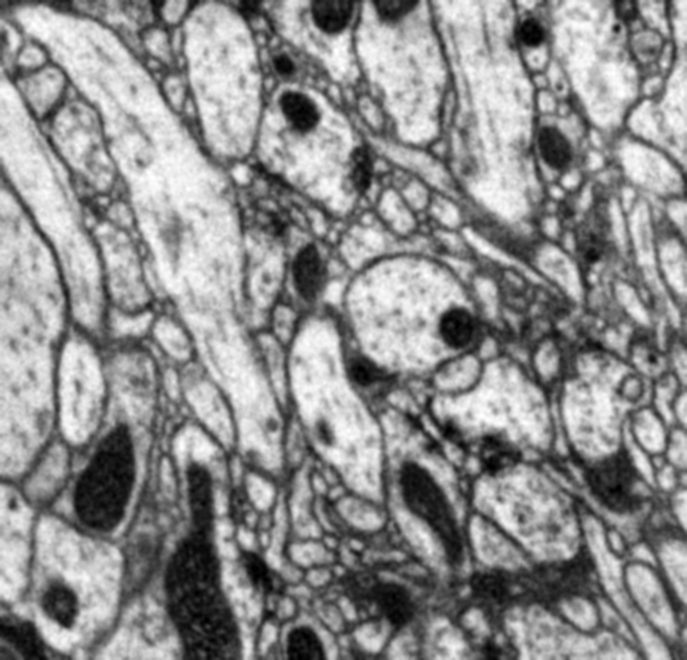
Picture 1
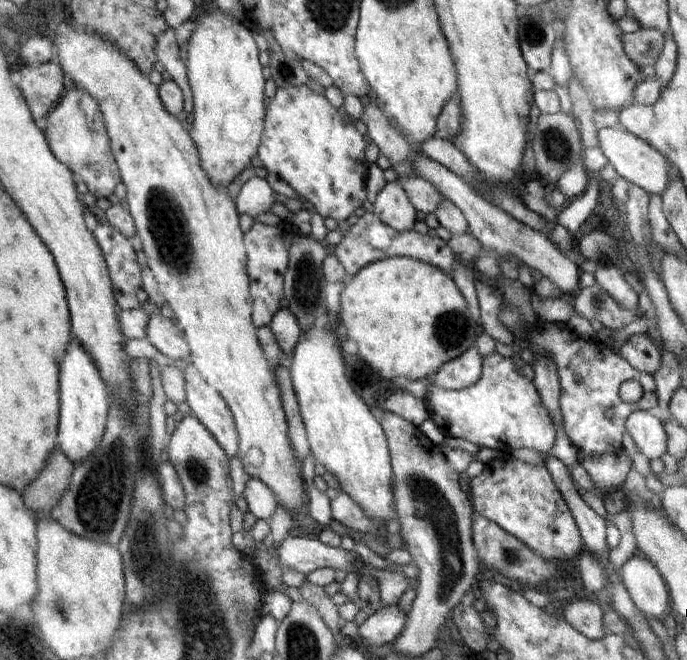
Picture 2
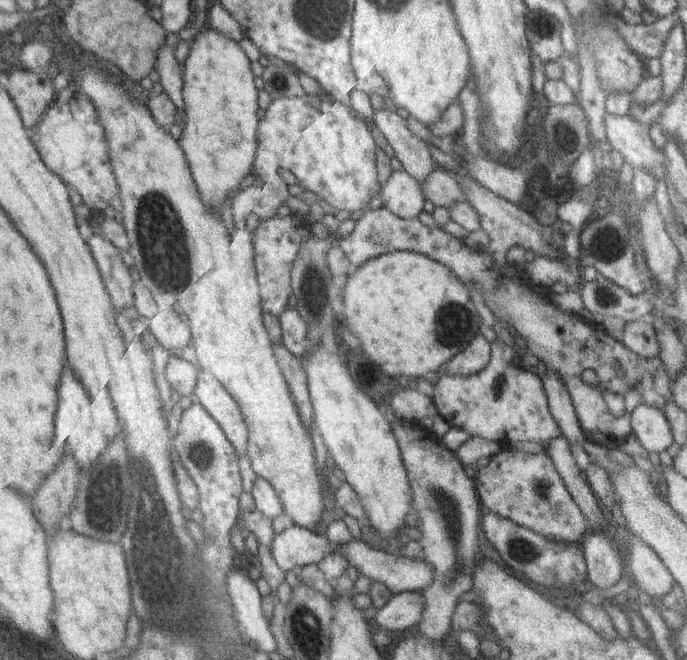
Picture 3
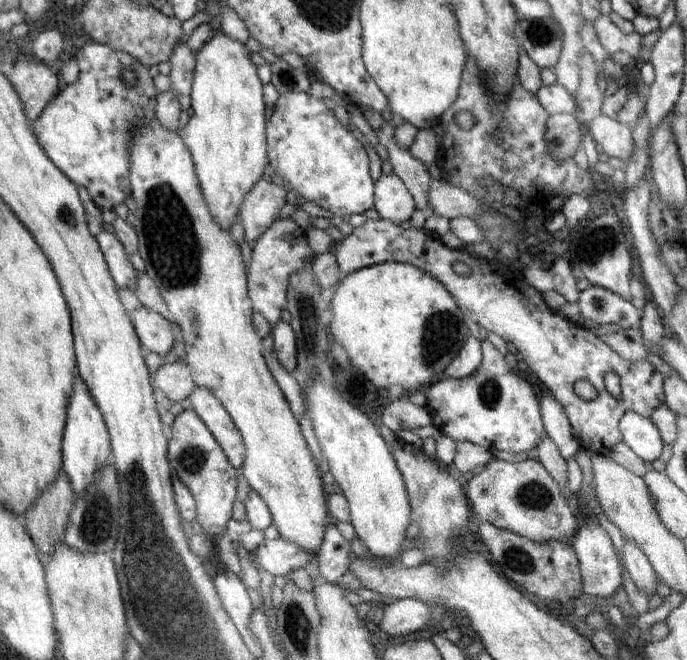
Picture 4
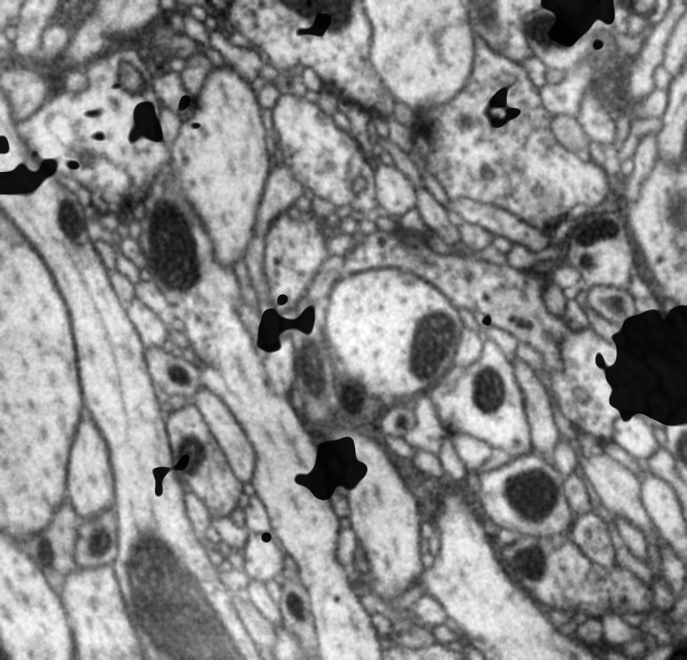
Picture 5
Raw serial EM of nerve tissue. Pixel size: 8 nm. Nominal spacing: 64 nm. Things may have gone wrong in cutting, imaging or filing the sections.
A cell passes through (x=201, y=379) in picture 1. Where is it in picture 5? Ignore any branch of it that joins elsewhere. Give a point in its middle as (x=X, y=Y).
(x=227, y=429)

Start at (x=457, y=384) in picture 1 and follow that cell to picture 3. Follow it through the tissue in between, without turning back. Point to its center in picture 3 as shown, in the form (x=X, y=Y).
(x=474, y=359)

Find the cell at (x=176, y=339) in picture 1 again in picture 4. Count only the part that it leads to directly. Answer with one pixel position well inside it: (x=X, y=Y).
(x=154, y=329)

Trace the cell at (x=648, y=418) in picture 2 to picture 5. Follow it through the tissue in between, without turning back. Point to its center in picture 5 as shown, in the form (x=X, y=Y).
(x=637, y=437)

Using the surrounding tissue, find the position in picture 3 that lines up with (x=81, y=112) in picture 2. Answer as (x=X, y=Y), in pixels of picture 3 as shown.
(x=74, y=120)

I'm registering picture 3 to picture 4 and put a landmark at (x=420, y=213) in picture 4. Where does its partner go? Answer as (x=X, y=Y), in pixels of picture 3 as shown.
(x=427, y=205)

